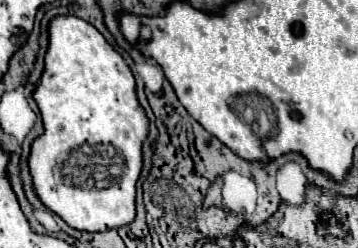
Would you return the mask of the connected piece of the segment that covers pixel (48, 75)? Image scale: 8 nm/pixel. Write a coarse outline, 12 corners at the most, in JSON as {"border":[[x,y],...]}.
{"border":[[51,18],[27,164],[71,228],[133,222],[149,122],[121,54]]}

